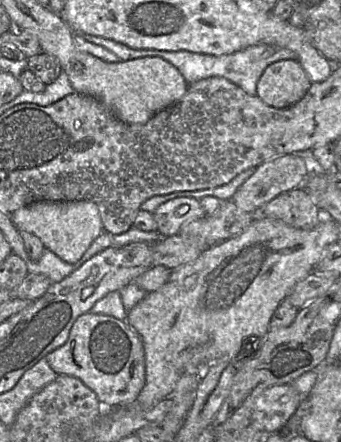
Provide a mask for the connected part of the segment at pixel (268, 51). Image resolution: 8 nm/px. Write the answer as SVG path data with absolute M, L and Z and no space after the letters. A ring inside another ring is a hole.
M75 33L80 35L85 40L101 46L117 57L121 59L121 61L133 60L136 58L142 57L160 57L165 61L172 64L174 67L178 69L181 75L184 77L187 84L192 84L199 80L209 78L209 77L223 77L230 82L234 83L242 90L244 90L247 94L252 96L257 96L257 83L262 76L265 69L272 63L291 59L297 60L298 55L287 48L278 47L270 44L258 44L249 46L245 49L236 51L231 54L225 55L209 55L209 54L201 54L194 53L185 50L179 51L164 51L164 50L155 50L155 49L133 49L119 42L102 38L99 36L93 36L85 33Z

